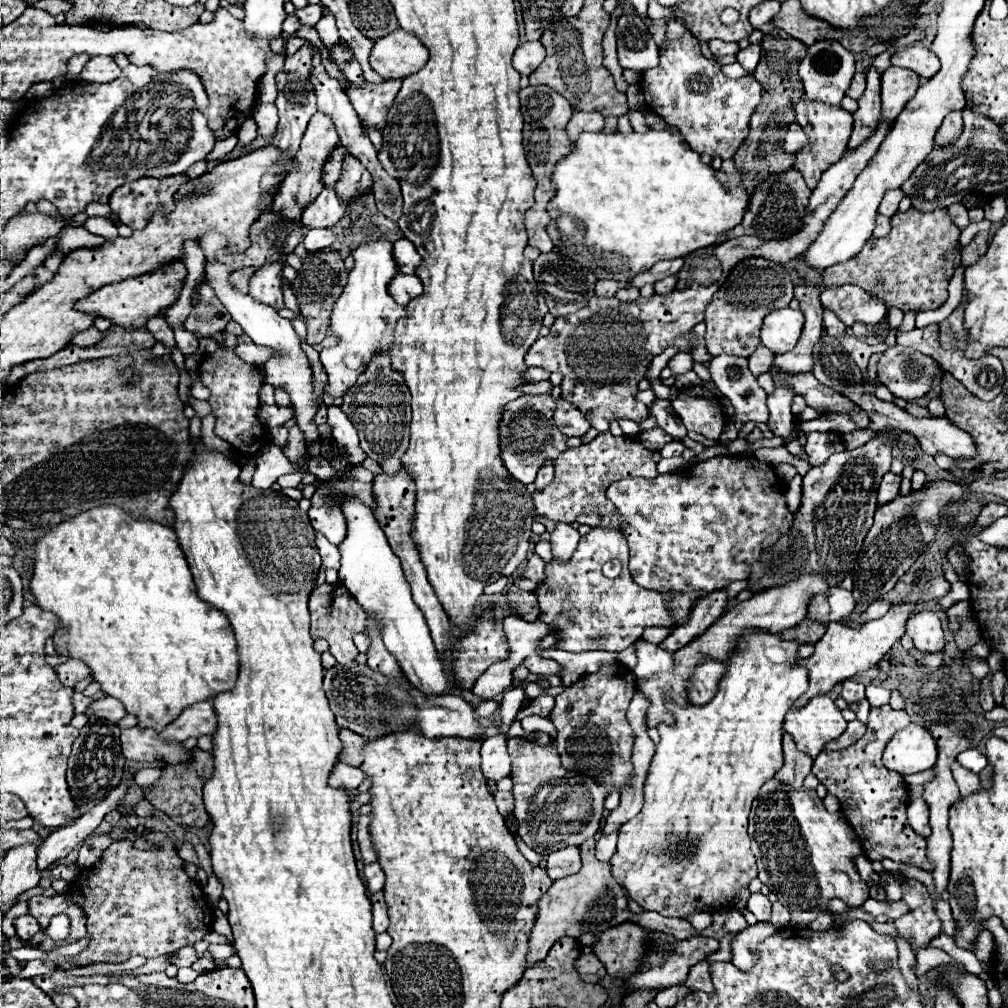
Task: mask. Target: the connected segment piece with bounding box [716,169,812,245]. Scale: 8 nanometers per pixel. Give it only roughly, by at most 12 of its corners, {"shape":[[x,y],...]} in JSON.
{"shape":[[796,169],[756,187],[740,235],[784,239],[804,225],[810,193]]}

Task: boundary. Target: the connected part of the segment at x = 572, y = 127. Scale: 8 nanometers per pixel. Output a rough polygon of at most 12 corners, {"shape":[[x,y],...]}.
{"shape":[[574,111],[566,125],[570,141],[580,131],[602,131],[600,111]]}

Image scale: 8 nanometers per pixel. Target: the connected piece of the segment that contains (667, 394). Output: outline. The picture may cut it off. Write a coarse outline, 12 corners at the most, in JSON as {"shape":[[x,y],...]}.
{"shape":[[648,379],[660,399],[676,397],[678,389],[666,387],[660,379]]}

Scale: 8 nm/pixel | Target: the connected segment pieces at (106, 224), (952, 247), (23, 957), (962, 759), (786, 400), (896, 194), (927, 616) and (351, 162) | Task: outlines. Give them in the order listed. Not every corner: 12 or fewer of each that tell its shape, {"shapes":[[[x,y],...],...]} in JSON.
{"shapes":[[[88,217],[86,231],[108,241],[118,237],[116,225],[104,217]],[[946,209],[896,213],[826,269],[888,307],[938,309],[960,265]],[[22,945],[10,949],[10,955],[18,961],[42,959],[48,951]],[[978,749],[960,753],[958,763],[974,773],[988,765]],[[776,385],[768,395],[768,427],[788,437],[794,429],[792,389]],[[902,189],[884,195],[878,213],[892,217],[904,197]],[[922,607],[906,623],[916,649],[944,649],[942,623],[936,611]],[[346,153],[336,193],[348,203],[370,191],[370,171]]]}

